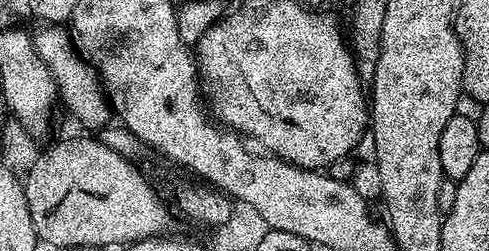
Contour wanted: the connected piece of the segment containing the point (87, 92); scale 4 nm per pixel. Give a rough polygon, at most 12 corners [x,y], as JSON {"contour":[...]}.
{"contour":[[66,28],[34,30],[61,105],[88,130],[113,110]]}

